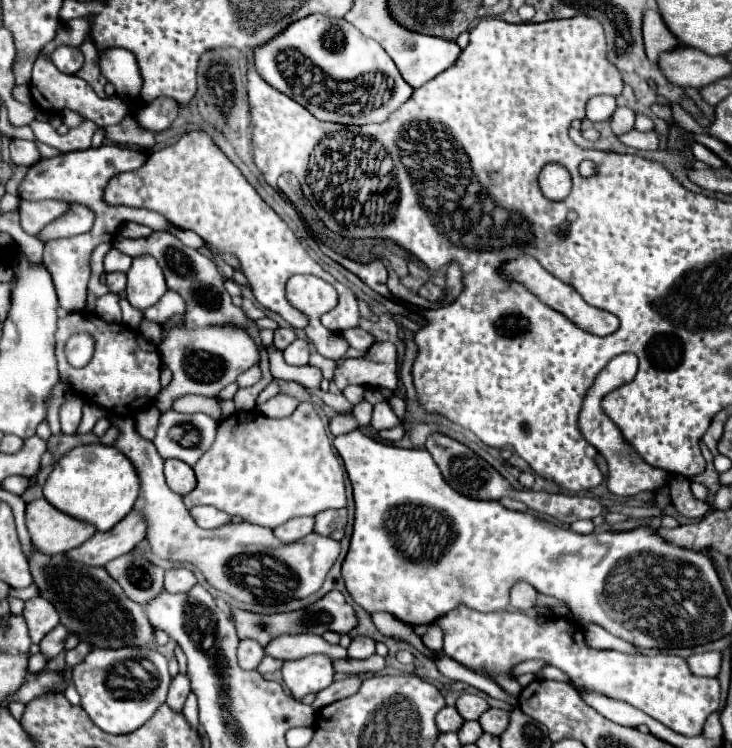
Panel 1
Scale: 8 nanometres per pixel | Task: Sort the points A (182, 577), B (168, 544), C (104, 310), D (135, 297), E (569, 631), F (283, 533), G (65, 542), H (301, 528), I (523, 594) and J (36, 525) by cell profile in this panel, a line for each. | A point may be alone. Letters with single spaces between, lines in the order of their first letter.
A
B
C
D
E
F H
G J
I

